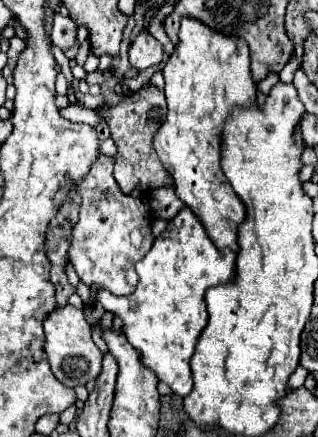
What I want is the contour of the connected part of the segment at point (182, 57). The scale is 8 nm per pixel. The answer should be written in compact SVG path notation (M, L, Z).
M182 17L180 31L178 31L178 45L174 47L168 63L164 65L162 75L166 81L164 95L166 95L168 113L152 139L152 147L156 149L162 165L172 175L176 195L184 201L184 205L188 205L198 215L212 243L218 249L228 247L232 251L238 251L236 229L244 221L246 209L244 209L244 203L232 191L230 183L224 179L224 173L220 169L220 133L226 117L232 113L234 107L256 107L256 83L252 81L252 73L250 73L248 45L242 37L222 35L218 31L208 29L198 19Z

